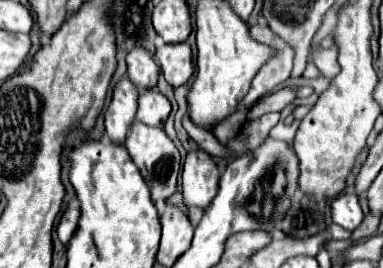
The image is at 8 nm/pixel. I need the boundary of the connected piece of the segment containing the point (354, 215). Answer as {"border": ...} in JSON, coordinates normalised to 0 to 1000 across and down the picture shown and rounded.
{"border":[[[885,724],[864,754],[864,813],[901,858],[927,858],[948,828],[948,784],[932,724]]]}

